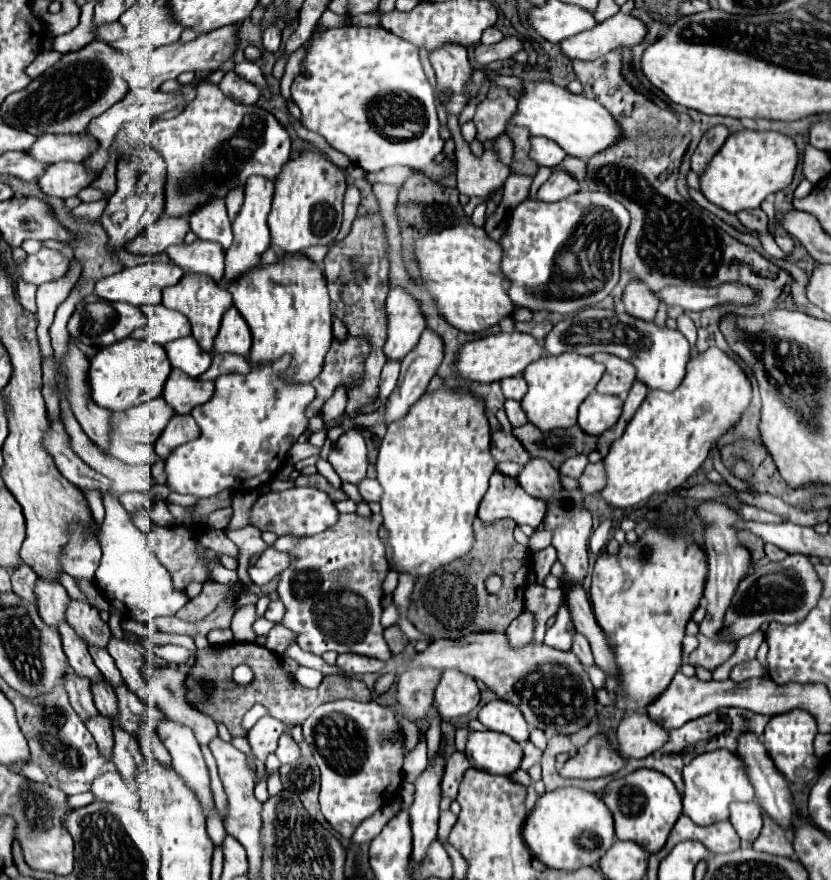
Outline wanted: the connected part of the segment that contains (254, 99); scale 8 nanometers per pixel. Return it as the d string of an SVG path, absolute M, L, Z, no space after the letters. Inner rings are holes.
M226 73L224 79L220 81L222 93L226 93L230 99L244 103L244 105L256 105L260 99L260 89L244 79L240 79L234 73Z

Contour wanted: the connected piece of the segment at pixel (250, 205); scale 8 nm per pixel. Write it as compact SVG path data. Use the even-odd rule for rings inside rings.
M252 175L252 179L248 179L248 183L246 183L244 195L246 195L244 205L242 205L238 217L232 221L234 241L232 241L230 249L226 251L226 273L224 273L226 283L234 283L246 271L260 267L262 265L262 253L270 247L270 231L268 231L266 219L268 219L270 205L272 205L274 181L264 179L260 175Z

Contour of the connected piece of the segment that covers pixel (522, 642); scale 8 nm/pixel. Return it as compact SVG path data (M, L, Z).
M524 611L524 615L516 617L508 631L506 631L506 637L508 637L508 643L514 647L514 649L522 649L530 643L532 639L532 633L534 633L534 623L532 623L532 615L528 611Z

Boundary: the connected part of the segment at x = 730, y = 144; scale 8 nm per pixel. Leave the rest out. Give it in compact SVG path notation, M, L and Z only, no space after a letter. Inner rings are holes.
M740 131L730 135L722 149L704 167L704 173L700 175L700 191L710 203L730 215L744 209L758 209L768 195L790 185L796 159L796 145L790 137L776 131Z

